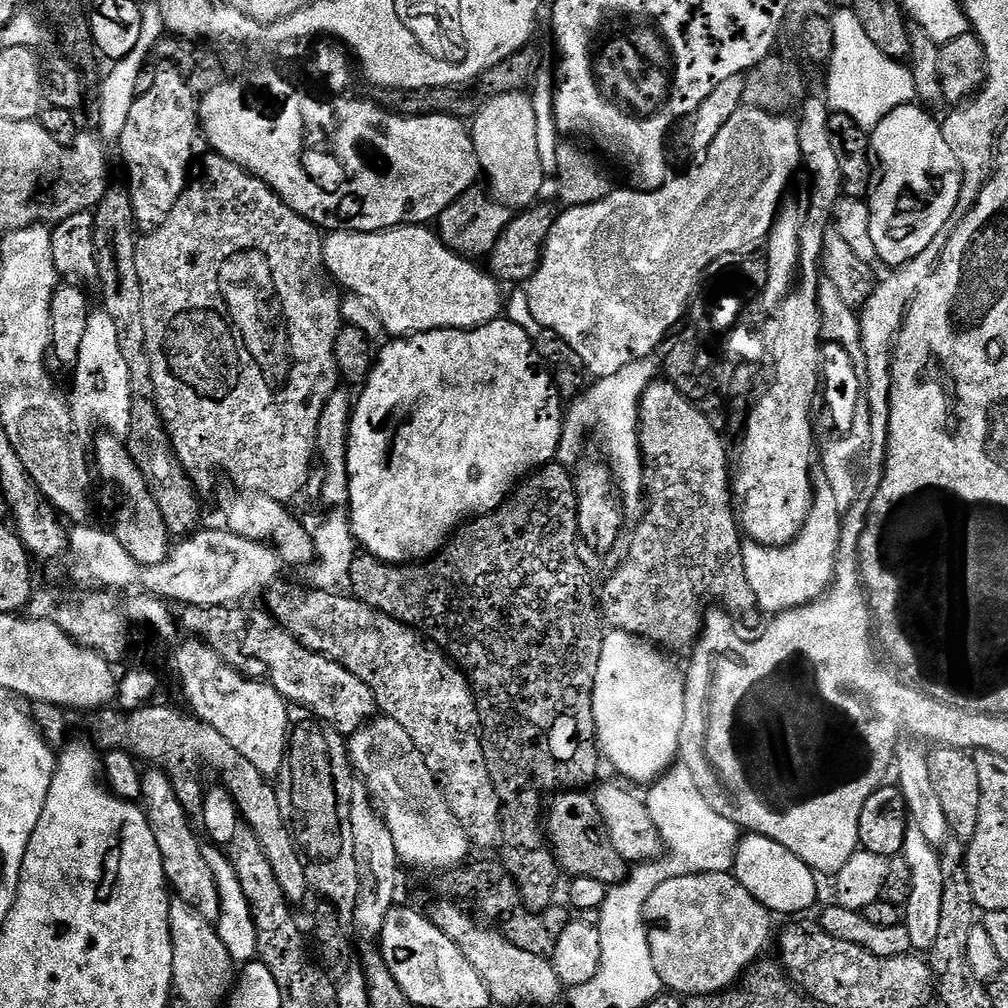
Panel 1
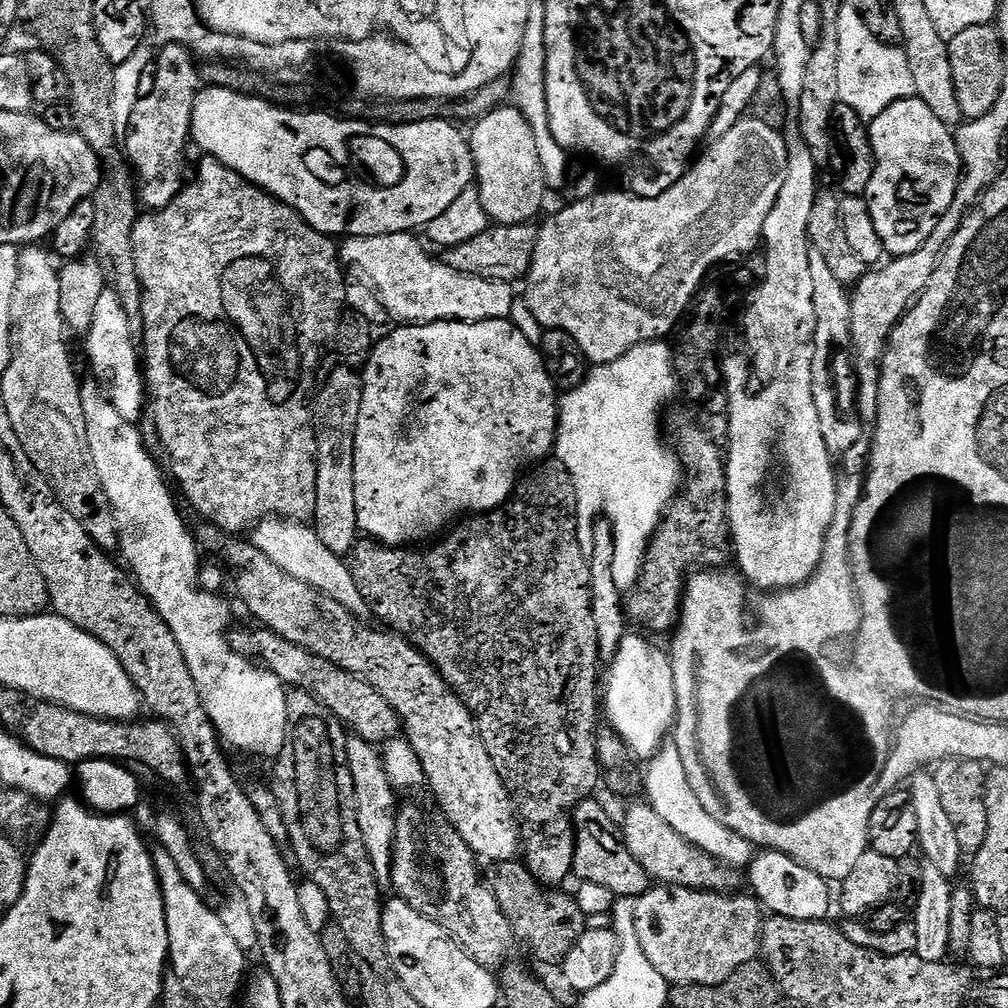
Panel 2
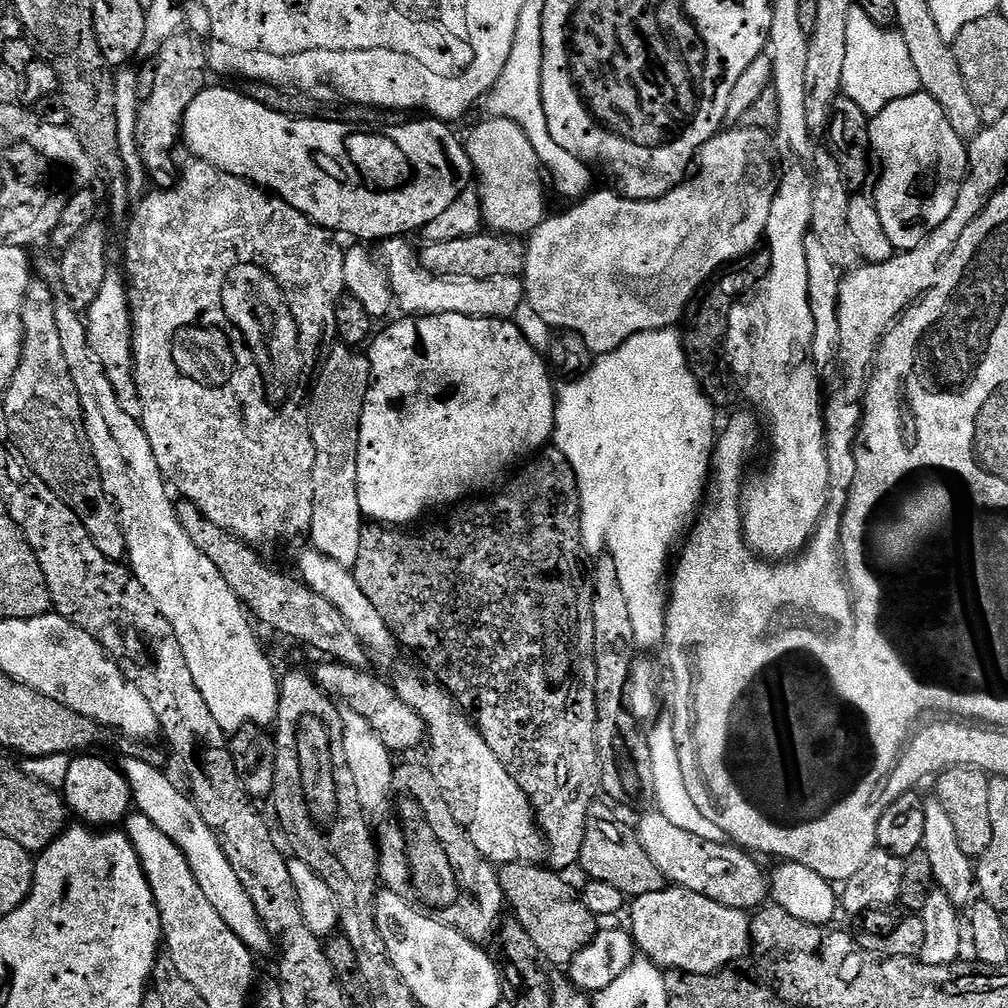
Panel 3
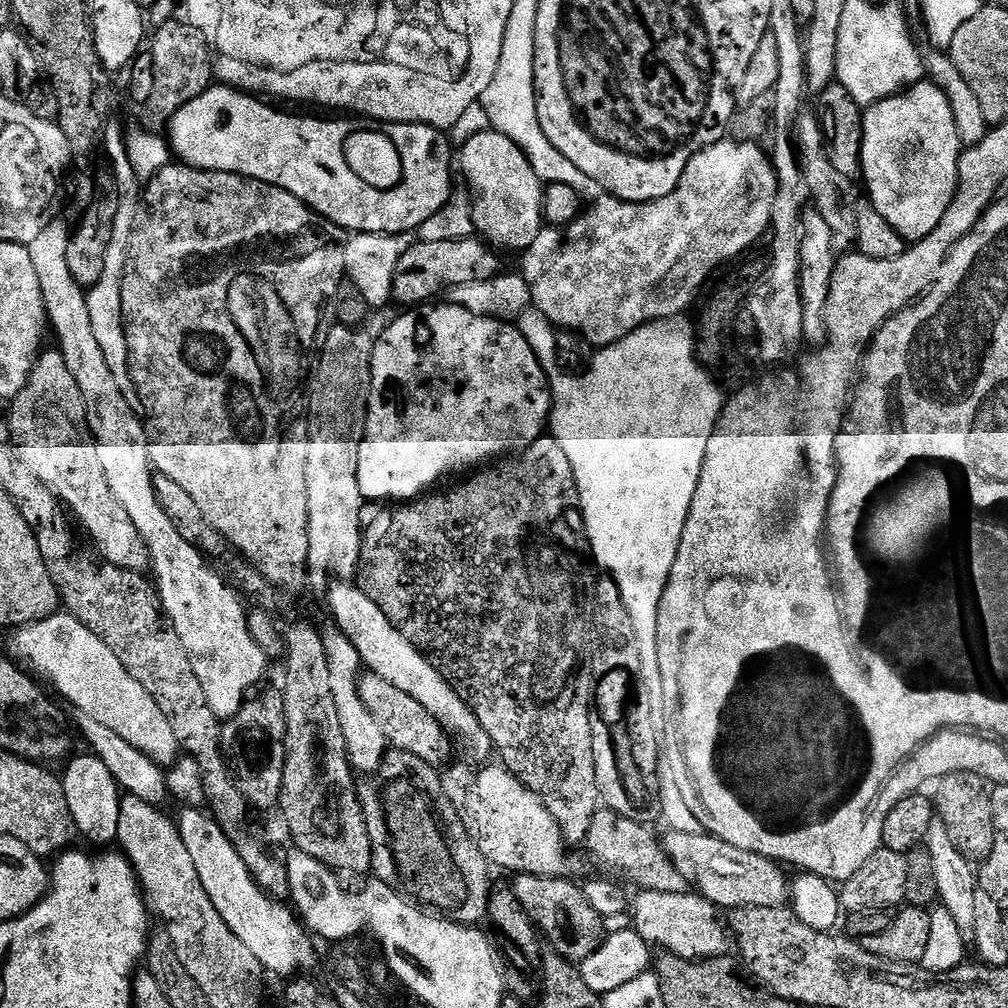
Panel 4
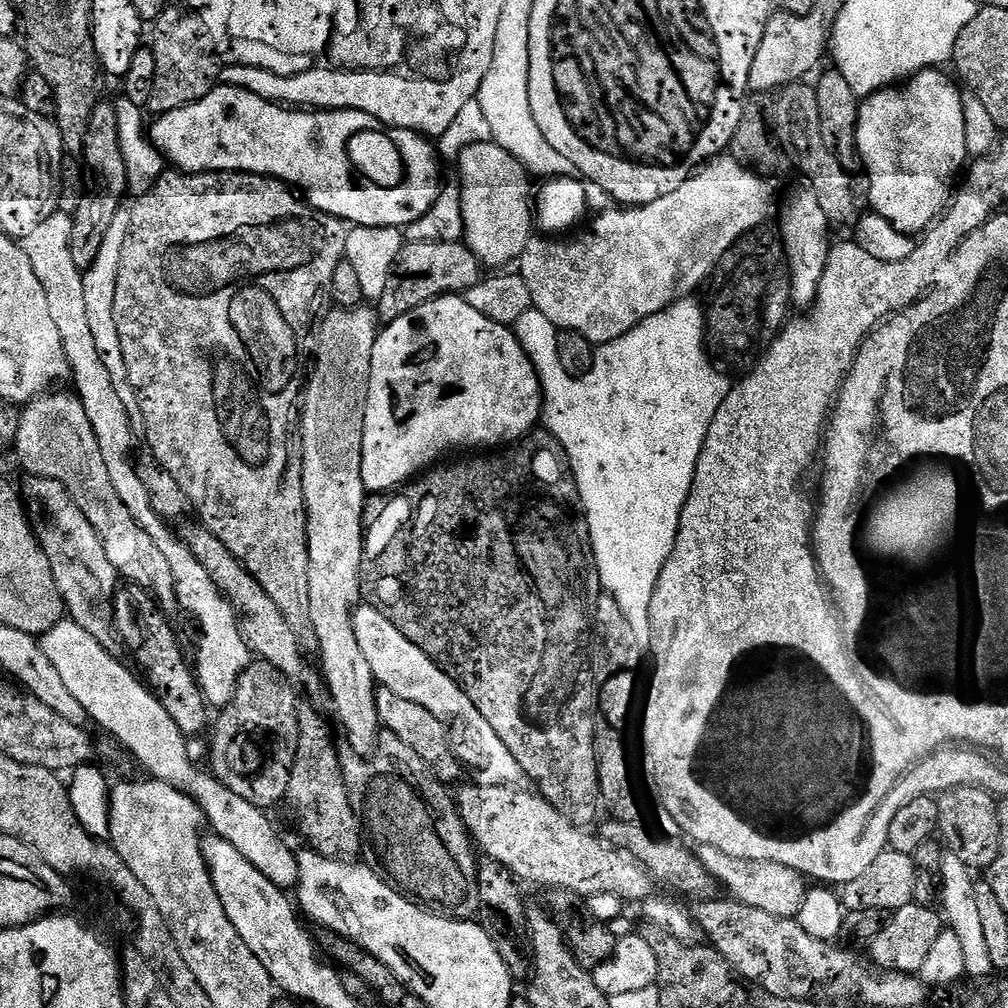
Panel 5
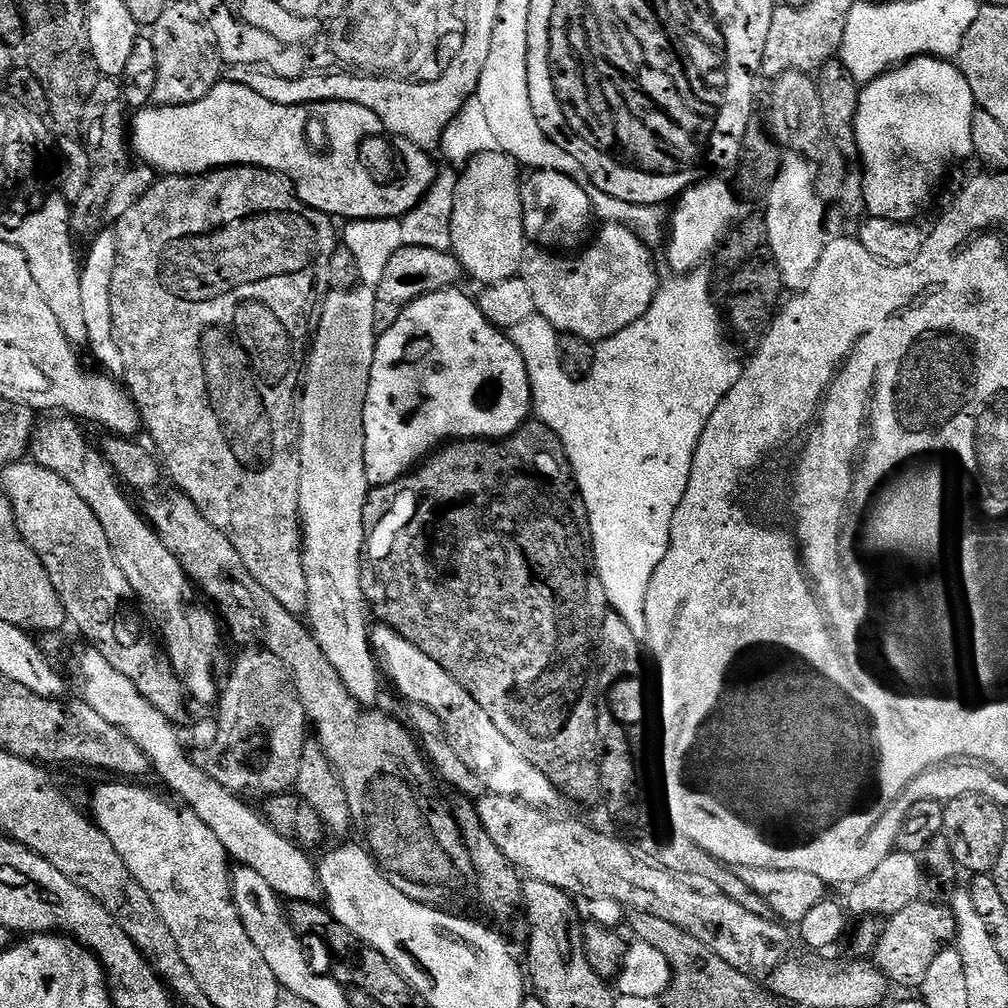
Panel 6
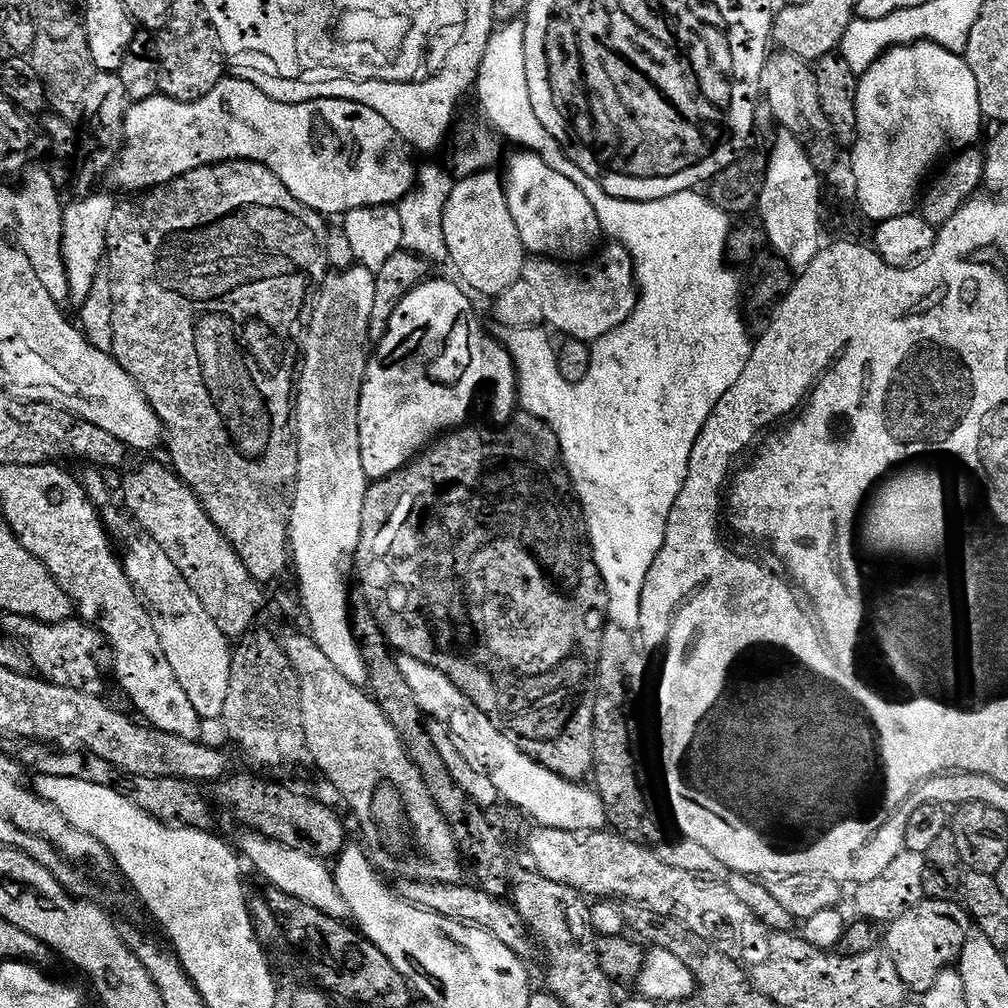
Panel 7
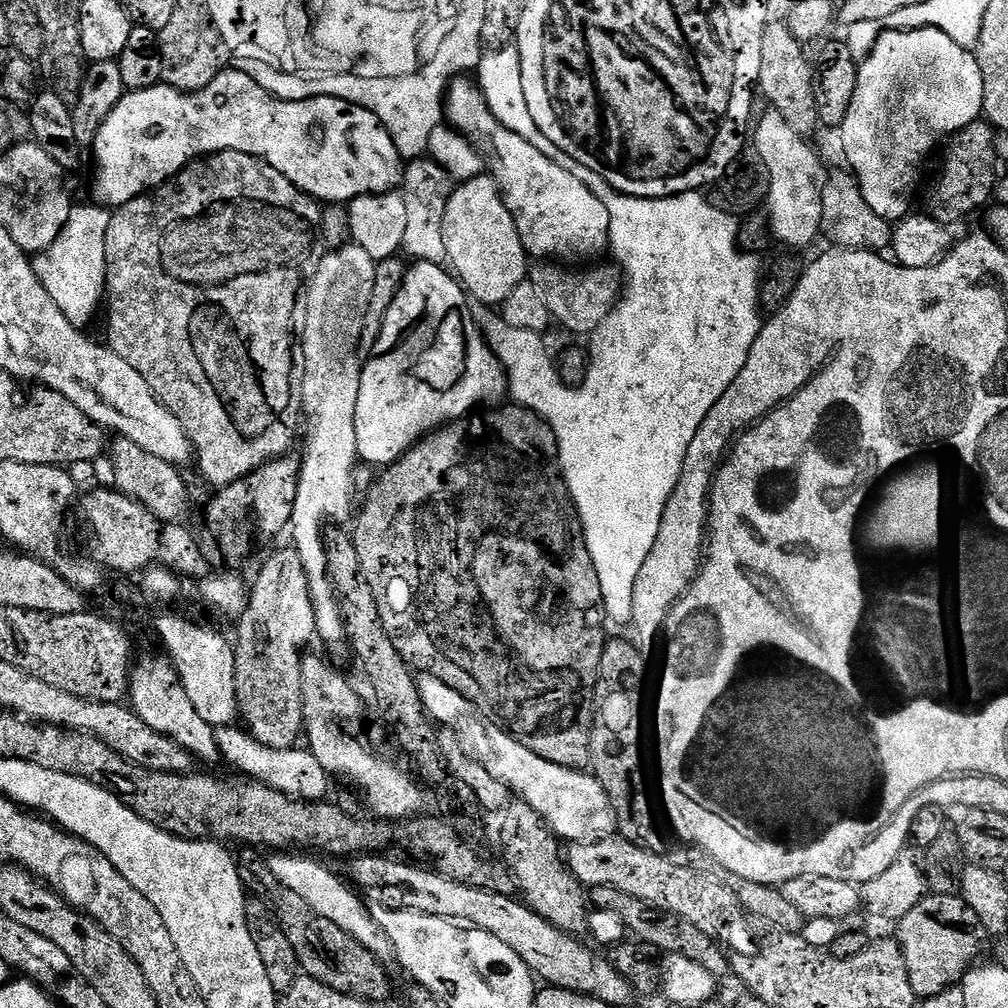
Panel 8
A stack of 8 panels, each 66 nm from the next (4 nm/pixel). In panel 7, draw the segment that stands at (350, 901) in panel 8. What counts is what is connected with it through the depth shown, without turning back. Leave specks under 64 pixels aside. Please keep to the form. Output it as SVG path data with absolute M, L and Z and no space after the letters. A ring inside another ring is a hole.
M244 830L241 833L239 851L243 859L247 863L249 860L256 867L257 874L262 879L269 880L267 883L271 887L306 902L306 906L314 906L314 910L322 910L322 914L330 914L330 918L335 920L343 919L347 915L345 900L336 885L333 869L325 861L319 860L317 856L302 854L302 850L290 850L290 846L267 840L257 832Z

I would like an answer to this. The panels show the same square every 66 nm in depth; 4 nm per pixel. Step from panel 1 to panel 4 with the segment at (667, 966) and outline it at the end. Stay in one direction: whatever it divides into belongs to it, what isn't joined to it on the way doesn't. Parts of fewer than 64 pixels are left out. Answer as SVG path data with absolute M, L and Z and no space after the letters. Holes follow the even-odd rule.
M689 890L682 894L662 894L661 892L640 892L631 901L630 921L631 927L645 940L649 946L656 950L663 950L674 954L683 960L713 960L716 956L723 956L730 948L730 932L722 919L721 909L711 904L706 897Z

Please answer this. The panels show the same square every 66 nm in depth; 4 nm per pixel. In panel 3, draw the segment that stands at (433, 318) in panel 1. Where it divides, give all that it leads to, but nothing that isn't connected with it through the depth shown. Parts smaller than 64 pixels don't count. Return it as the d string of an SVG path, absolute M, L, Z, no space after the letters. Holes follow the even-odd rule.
M404 238L385 240L379 245L379 259L388 274L394 304L409 317L437 316L438 314L466 314L491 320L507 320L515 317L525 303L524 281L520 276L495 276L489 280L462 278L461 276L434 276L425 272L414 259L414 248Z

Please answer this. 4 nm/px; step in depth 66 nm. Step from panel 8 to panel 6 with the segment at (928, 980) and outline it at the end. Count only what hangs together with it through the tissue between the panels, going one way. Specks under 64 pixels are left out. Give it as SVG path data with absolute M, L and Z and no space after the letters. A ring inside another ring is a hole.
M919 899L910 906L906 906L906 910L887 917L884 933L874 953L874 963L876 967L884 971L884 975L888 977L895 987L897 984L900 988L916 990L923 984L926 978L926 970L930 970L930 962L934 962L936 955L944 948L949 947L955 941L955 938L956 919L951 907L942 904L927 904L924 900Z

